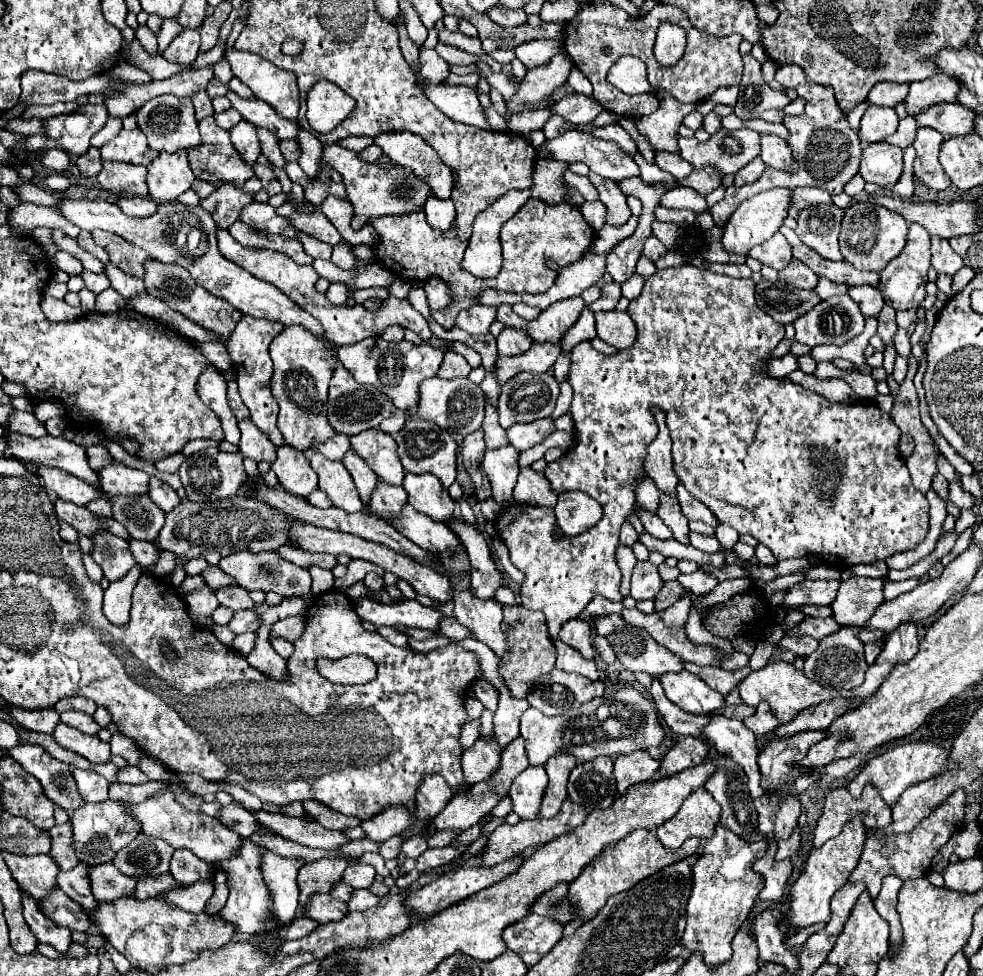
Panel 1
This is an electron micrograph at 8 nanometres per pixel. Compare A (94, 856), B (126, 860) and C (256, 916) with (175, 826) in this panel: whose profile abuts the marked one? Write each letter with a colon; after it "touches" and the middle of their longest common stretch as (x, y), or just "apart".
A: touches (135, 819)
B: touches (160, 838)
C: touches (233, 856)

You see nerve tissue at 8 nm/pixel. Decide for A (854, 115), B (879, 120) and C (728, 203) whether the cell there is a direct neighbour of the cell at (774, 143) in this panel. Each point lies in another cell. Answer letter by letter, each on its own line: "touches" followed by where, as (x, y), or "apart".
A: apart
B: apart
C: touches (794, 158)

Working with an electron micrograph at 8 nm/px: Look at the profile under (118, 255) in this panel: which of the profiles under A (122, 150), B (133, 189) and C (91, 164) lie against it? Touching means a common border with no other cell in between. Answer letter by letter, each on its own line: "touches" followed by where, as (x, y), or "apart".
A: apart
B: apart
C: apart

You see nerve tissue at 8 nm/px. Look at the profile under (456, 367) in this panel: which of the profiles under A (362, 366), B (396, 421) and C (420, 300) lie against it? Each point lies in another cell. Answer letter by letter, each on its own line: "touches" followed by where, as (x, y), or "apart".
A: touches (441, 362)
B: apart
C: apart

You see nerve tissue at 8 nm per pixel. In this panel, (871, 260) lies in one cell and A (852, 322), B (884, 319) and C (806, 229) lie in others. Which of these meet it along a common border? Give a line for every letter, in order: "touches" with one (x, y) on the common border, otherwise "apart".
A: apart
B: apart
C: touches (838, 235)

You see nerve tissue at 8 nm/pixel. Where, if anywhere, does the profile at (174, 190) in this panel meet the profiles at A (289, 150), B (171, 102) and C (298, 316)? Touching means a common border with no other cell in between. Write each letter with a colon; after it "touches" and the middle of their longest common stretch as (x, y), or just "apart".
A: apart
B: touches (172, 152)
C: touches (167, 202)

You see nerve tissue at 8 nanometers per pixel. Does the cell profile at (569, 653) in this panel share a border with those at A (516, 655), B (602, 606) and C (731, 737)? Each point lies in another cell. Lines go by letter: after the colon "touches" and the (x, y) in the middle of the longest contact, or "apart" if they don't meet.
A: touches (555, 651)
B: apart
C: apart

